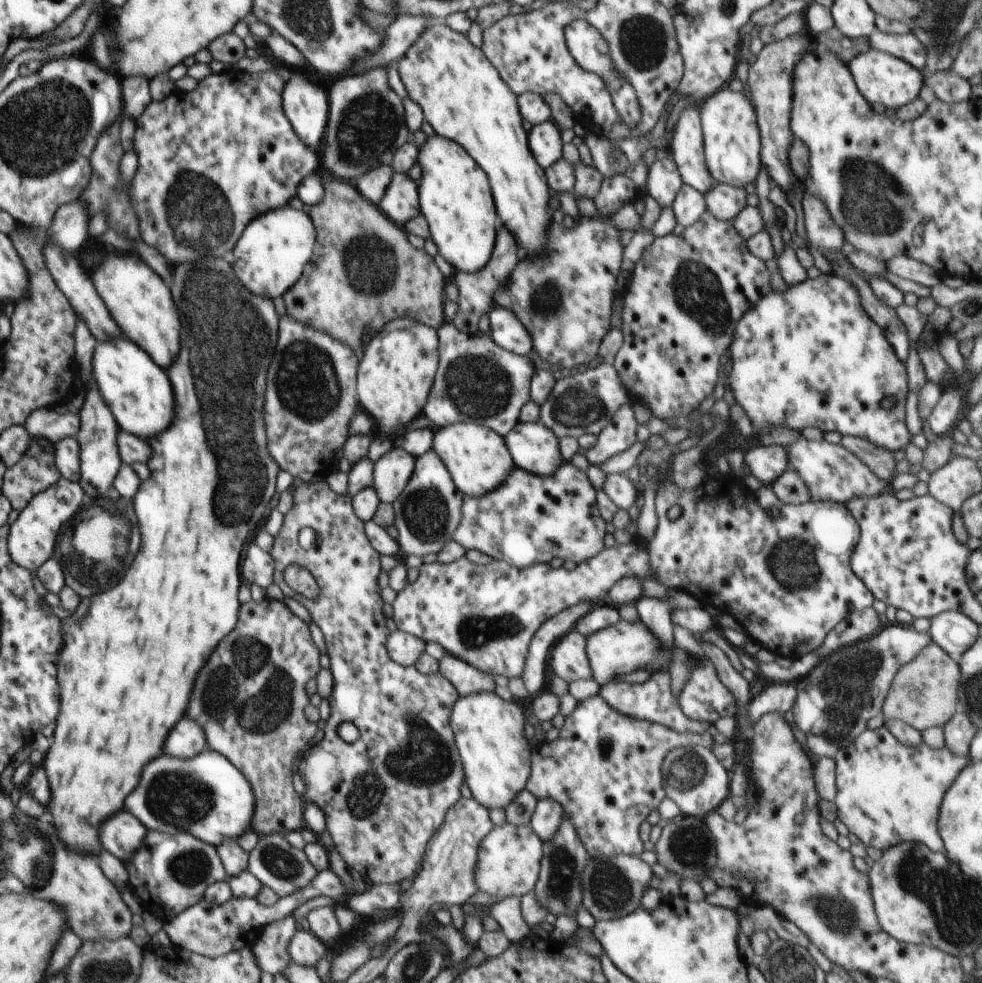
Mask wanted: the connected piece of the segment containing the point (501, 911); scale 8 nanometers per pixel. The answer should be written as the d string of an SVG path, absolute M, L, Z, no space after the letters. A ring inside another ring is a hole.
M506 897L490 906L489 916L501 926L501 930L511 940L520 942L530 936L531 928L520 913L520 897Z

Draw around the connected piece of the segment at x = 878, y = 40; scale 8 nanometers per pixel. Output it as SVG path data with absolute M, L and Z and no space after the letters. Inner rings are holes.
M876 30L868 36L868 44L878 52L887 52L901 58L921 72L926 66L926 48L918 42L912 32L895 35Z

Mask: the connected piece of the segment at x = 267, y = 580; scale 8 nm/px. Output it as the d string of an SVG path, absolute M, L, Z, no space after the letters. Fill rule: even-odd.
M254 542L248 546L248 552L244 556L244 580L247 585L257 584L268 588L273 583L275 569L275 560L270 553Z

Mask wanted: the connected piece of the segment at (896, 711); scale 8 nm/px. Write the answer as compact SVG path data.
M934 642L924 647L910 663L899 668L890 692L883 704L886 721L900 719L920 732L930 727L944 726L959 711L959 664Z

